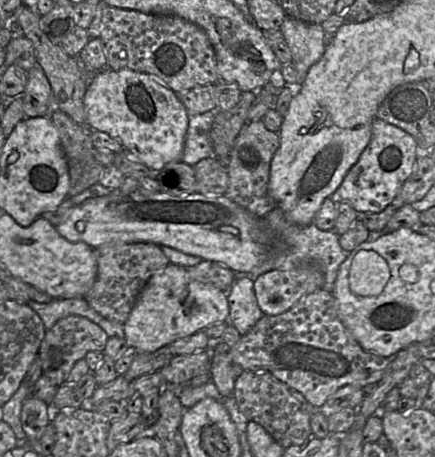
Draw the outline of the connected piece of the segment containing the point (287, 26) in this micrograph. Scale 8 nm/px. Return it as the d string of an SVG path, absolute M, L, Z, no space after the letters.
M286 16L280 26L280 31L291 51L291 63L296 70L296 83L292 86L293 97L300 91L309 68L325 52L325 30L321 24L306 23Z

